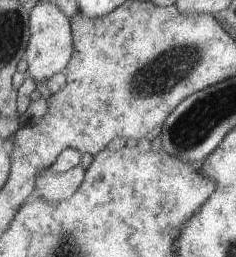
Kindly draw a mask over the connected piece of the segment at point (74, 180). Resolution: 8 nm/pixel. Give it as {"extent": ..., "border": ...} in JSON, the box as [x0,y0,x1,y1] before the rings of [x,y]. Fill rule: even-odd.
{"extent":[36,163,87,201],"border":[[[79,163],[75,169],[70,169],[65,173],[55,173],[52,164],[39,173],[36,187],[41,189],[41,196],[47,201],[65,201],[79,191],[79,187],[85,181],[87,170],[87,167],[81,167]]]}

